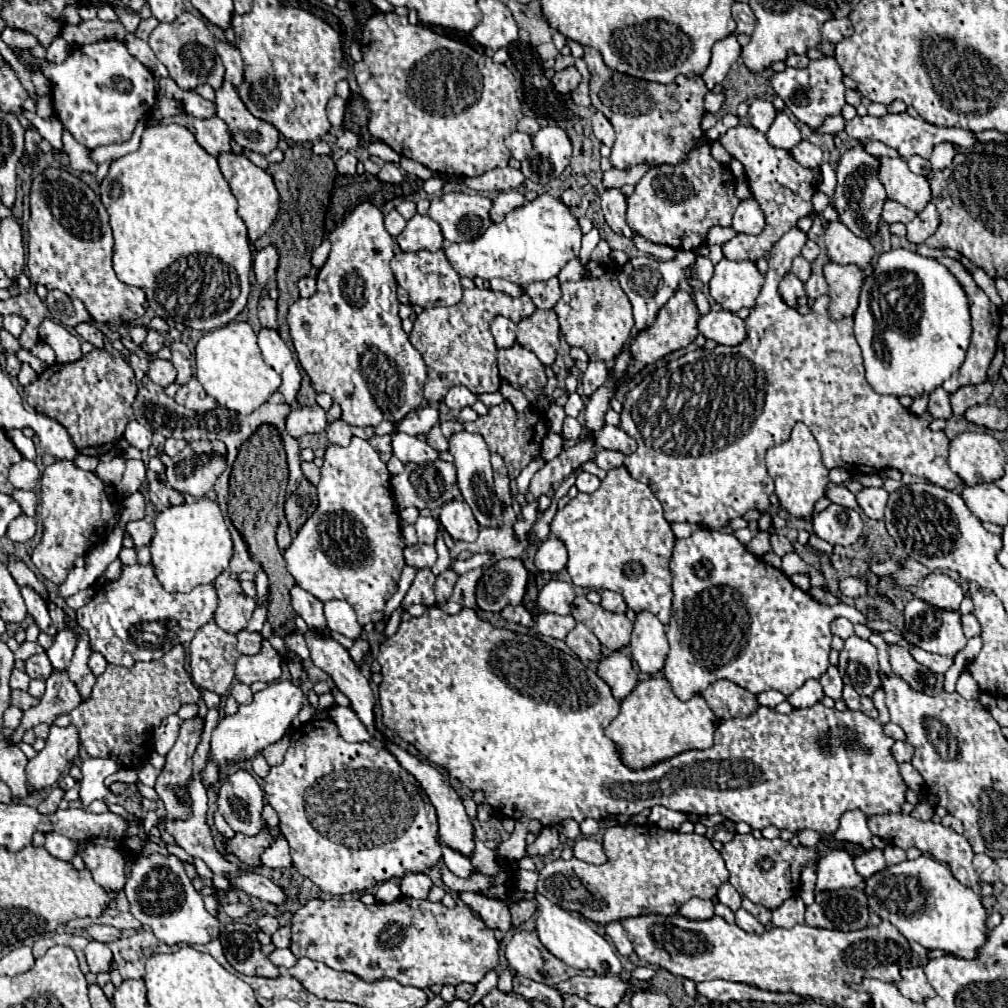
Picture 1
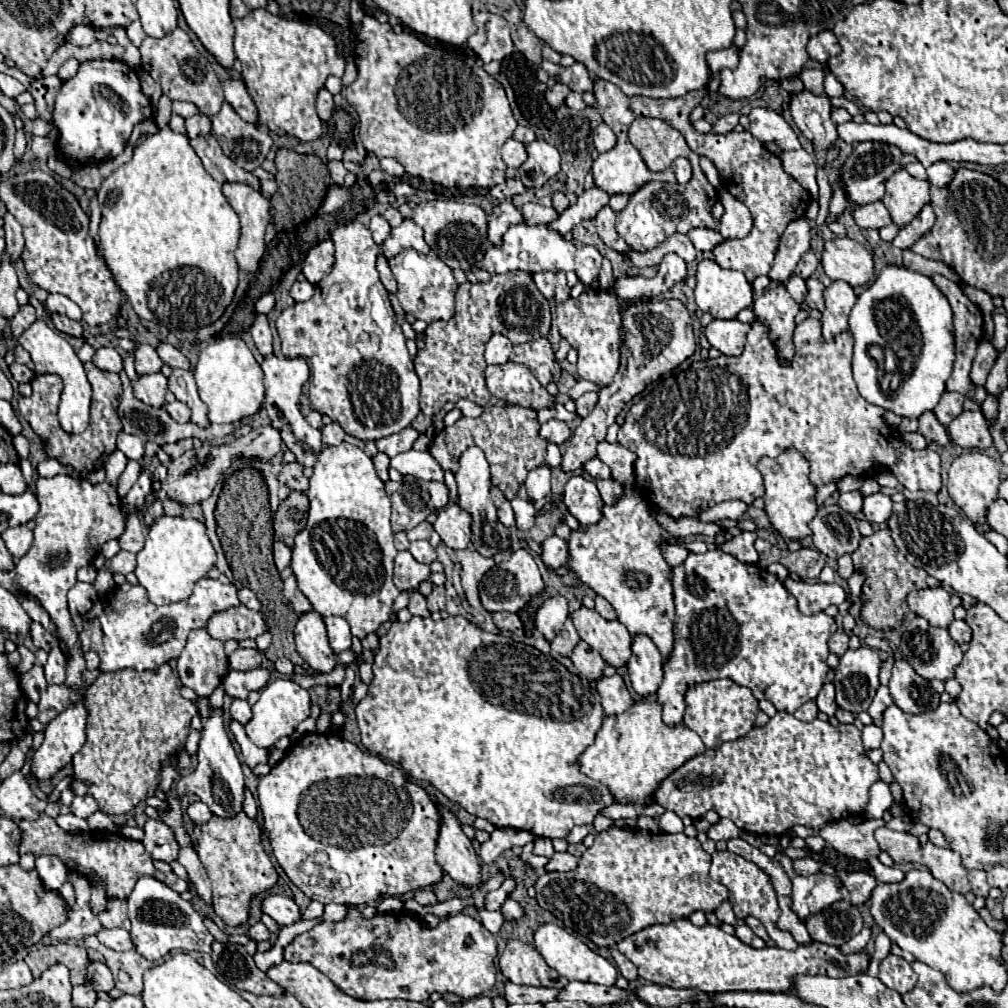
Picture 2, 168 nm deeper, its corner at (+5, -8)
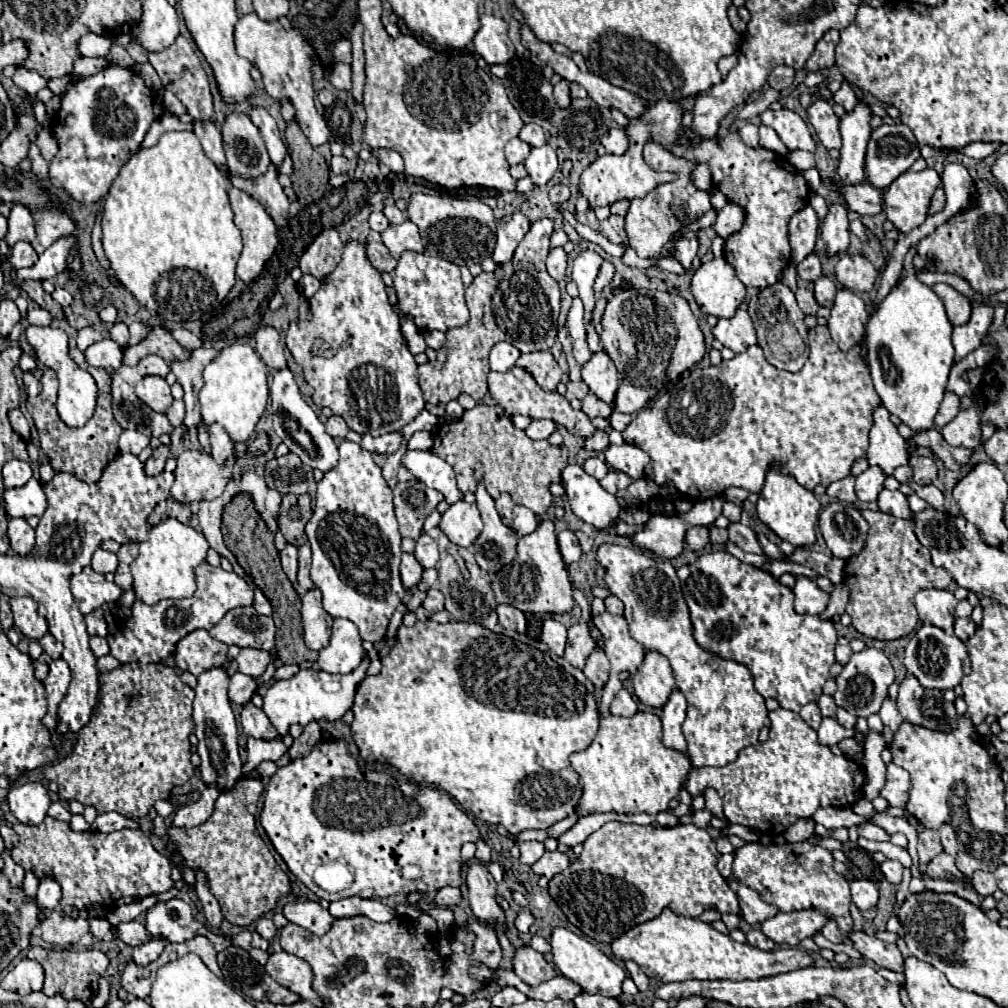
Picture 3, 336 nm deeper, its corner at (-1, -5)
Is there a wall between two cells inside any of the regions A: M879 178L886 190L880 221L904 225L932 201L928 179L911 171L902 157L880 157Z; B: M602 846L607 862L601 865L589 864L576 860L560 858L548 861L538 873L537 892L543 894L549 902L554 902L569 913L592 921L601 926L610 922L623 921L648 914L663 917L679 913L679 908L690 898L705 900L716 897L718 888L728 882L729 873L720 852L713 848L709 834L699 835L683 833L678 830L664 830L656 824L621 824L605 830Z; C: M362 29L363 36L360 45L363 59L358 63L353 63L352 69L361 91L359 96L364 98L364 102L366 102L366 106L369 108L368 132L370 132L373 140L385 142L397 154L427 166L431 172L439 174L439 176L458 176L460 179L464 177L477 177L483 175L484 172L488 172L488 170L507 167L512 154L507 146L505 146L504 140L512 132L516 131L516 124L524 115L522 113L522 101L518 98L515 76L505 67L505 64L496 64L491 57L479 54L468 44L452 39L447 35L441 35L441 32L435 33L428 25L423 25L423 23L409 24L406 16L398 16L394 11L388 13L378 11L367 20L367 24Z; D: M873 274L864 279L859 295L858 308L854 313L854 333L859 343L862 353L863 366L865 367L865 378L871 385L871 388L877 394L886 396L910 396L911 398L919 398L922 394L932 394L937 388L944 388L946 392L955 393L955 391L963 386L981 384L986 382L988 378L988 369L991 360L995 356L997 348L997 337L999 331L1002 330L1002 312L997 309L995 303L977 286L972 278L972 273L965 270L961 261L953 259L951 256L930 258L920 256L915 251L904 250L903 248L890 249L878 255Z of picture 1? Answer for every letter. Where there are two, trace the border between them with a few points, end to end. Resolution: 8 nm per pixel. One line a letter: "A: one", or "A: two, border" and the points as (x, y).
A: two, border (887, 199), (899, 201), (916, 212)
B: one
C: one
D: two, border (936, 261), (954, 277), (964, 291), (971, 327), (964, 360), (942, 386)

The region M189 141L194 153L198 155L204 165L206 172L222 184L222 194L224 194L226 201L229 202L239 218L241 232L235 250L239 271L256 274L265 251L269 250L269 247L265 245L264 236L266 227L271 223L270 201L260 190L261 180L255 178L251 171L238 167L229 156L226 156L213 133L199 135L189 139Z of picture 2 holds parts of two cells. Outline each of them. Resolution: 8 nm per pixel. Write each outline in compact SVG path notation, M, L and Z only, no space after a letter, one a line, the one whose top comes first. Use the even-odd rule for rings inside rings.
M213 133L199 135L189 141L194 153L198 155L204 165L204 169L214 180L220 184L223 182L245 182L260 189L261 180L255 178L251 171L238 167L229 156L226 156Z
M223 182L222 194L236 212L241 227L240 239L235 250L239 271L256 274L265 251L269 250L264 242L266 227L271 223L269 198L266 198L260 189L245 182Z

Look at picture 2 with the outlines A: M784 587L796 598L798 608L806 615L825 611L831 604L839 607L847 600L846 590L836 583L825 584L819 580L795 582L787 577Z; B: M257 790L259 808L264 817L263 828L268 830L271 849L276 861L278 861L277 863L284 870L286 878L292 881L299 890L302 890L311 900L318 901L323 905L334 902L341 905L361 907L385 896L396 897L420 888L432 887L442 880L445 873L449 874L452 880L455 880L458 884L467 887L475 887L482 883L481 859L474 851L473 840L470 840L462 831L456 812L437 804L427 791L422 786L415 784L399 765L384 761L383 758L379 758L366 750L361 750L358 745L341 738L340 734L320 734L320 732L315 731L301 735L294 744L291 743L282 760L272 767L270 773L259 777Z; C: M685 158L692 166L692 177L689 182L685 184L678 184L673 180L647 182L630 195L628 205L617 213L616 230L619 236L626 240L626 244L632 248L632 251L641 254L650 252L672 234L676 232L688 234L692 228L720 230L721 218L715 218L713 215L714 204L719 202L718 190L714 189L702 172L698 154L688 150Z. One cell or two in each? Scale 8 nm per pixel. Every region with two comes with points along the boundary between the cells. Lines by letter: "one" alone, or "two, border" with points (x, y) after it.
A: one
B: two, border (437, 804), (438, 834), (434, 856), (444, 873)
C: one

